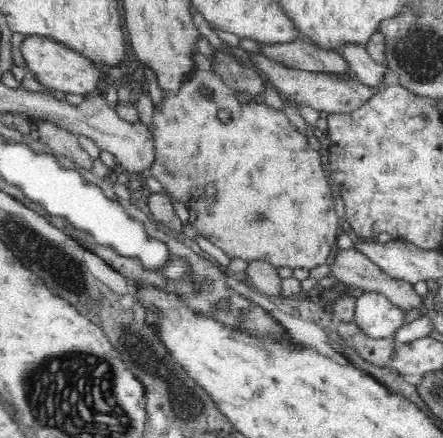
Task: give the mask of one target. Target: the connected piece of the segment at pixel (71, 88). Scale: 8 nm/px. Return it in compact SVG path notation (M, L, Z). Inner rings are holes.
M25 35L25 40L21 44L21 53L25 58L25 66L34 72L35 79L49 91L61 90L66 94L84 95L97 90L101 77L104 76L93 62L89 62L83 55L76 53L76 50L69 49L49 37Z

